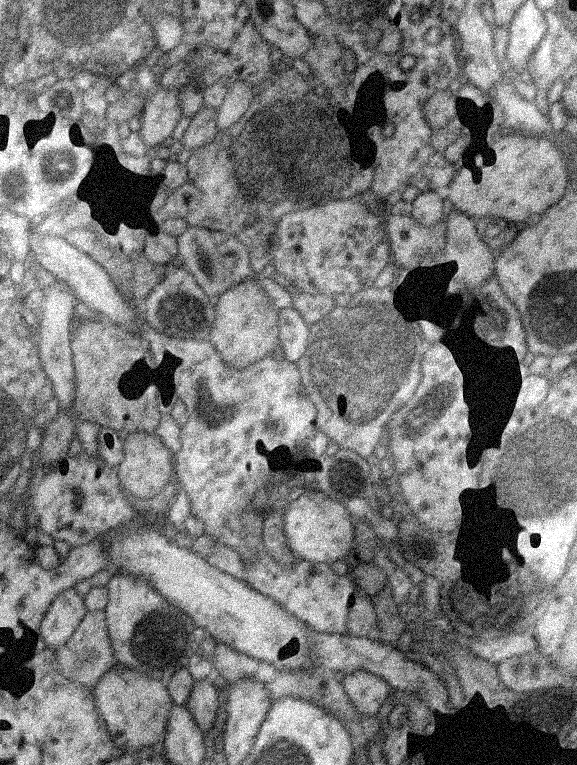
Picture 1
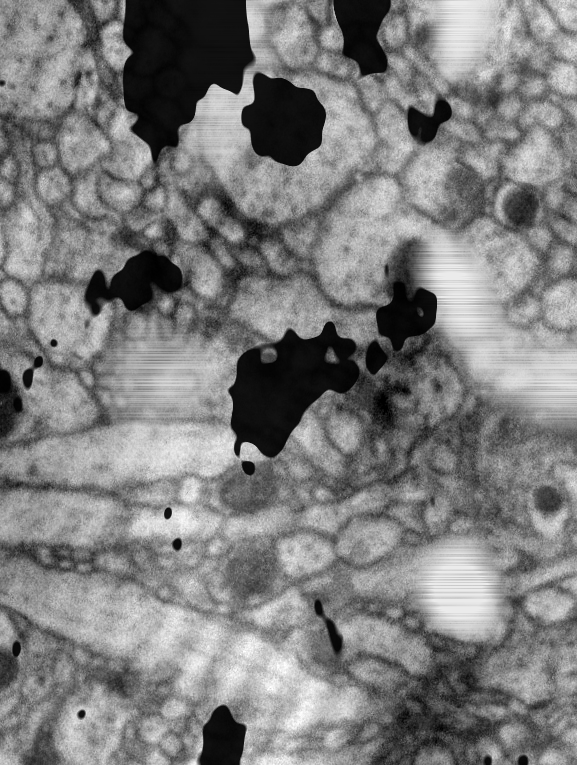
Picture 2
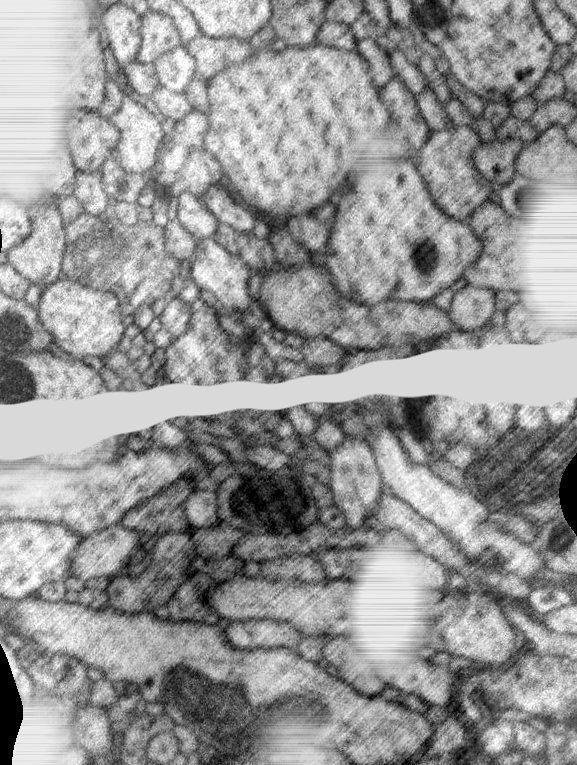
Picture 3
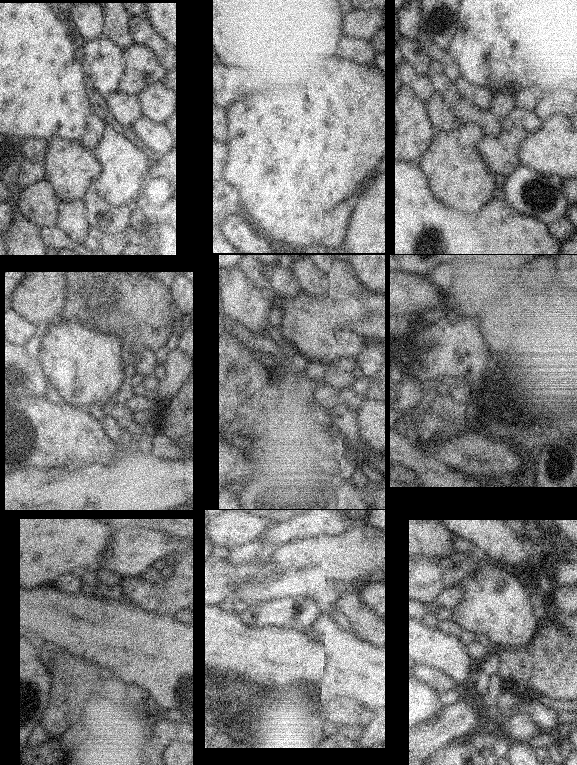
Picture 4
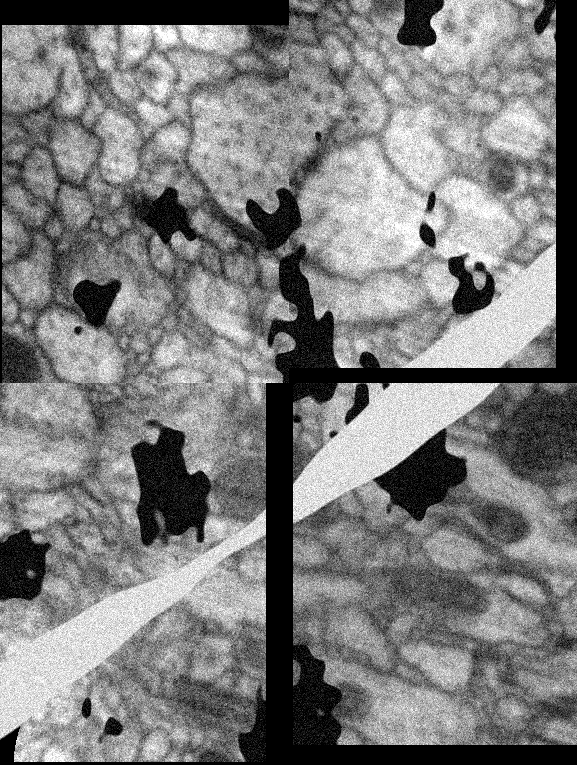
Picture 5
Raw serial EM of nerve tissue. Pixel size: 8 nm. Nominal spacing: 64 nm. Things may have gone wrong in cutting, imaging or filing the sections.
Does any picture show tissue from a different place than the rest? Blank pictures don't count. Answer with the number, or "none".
1

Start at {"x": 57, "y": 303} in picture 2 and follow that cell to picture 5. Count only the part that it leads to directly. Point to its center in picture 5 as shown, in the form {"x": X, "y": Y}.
{"x": 85, "y": 357}

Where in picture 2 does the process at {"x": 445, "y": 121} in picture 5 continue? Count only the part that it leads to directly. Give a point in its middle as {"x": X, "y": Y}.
{"x": 434, "y": 181}

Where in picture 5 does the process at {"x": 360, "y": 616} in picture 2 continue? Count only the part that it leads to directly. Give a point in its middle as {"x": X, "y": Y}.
{"x": 453, "y": 669}

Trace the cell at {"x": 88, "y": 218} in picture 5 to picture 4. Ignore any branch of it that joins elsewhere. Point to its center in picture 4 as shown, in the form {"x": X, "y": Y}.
{"x": 71, "y": 219}

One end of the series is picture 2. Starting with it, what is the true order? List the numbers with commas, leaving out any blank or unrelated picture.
2, 4, 3, 5

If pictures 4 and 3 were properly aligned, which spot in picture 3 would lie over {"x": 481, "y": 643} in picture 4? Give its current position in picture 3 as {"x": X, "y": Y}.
{"x": 459, "y": 664}

